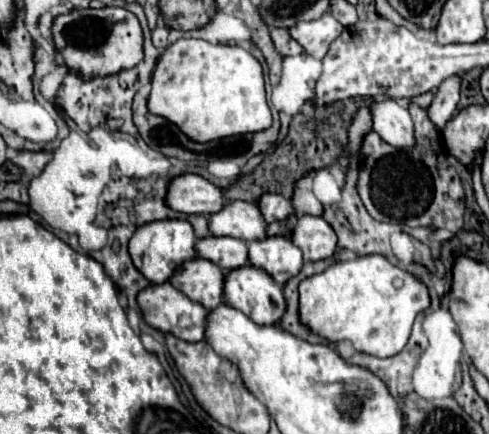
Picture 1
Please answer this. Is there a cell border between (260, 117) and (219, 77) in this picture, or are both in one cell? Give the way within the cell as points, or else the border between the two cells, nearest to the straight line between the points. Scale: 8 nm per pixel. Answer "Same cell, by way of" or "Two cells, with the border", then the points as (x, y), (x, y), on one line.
Same cell, by way of (237, 105)

